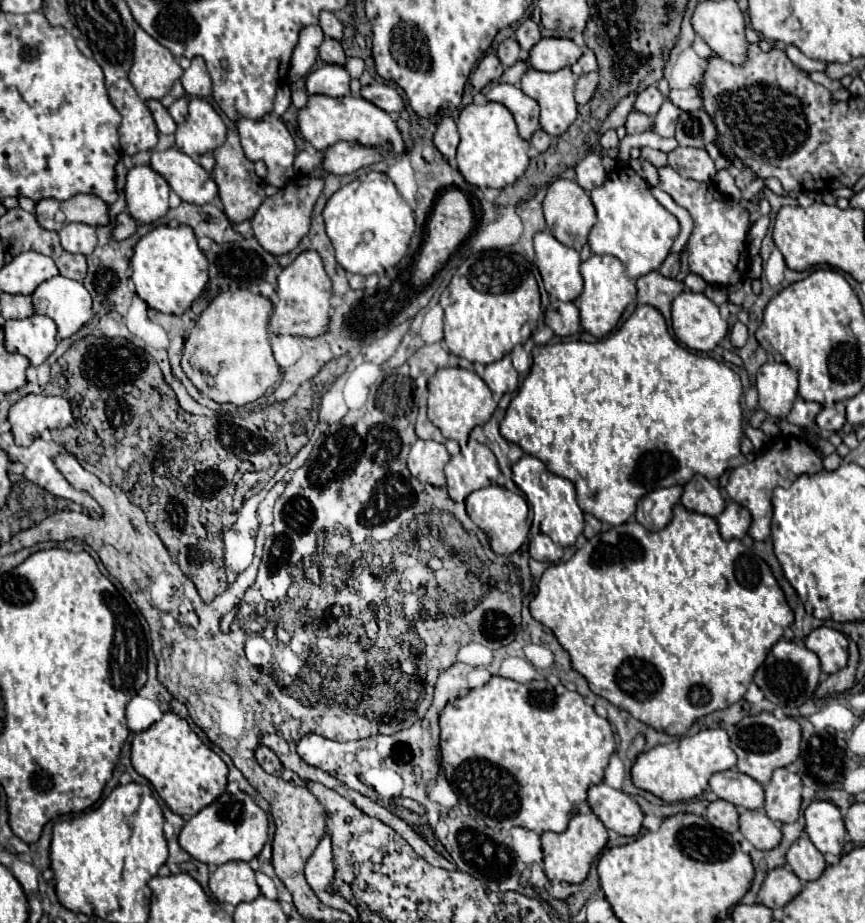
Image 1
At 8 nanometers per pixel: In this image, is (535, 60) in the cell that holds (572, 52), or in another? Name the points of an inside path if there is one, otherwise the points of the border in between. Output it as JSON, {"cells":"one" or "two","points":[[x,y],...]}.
{"cells":"one","points":[[553,45],[537,57]]}

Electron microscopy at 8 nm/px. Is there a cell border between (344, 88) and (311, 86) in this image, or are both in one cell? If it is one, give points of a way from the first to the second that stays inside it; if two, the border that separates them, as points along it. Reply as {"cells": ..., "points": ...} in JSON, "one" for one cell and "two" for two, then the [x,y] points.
{"cells":"one","points":[[327,83]]}

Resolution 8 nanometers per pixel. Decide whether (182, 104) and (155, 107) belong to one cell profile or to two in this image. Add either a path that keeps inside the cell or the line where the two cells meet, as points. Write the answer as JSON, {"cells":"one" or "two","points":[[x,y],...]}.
{"cells":"two","points":[[168,109],[169,113],[172,115],[172,118],[174,119],[174,122],[176,122],[177,125]]}

